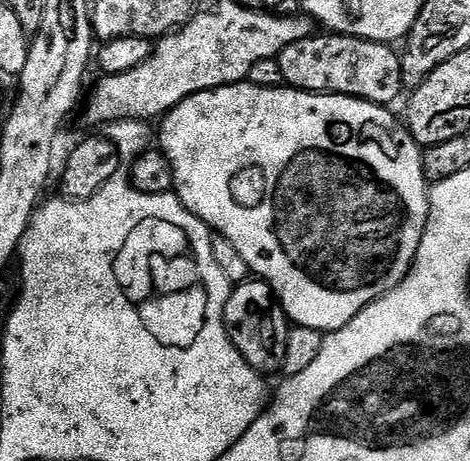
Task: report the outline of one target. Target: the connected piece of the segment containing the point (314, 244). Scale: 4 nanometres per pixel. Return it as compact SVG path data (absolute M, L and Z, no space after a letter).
M244 80L232 86L197 92L181 100L181 104L163 115L163 127L157 130L157 146L173 168L174 193L179 195L181 204L189 208L189 212L193 212L193 216L197 216L215 234L225 236L225 240L229 240L229 244L241 252L252 275L266 282L275 293L288 319L297 326L334 332L345 328L345 324L349 324L357 312L405 280L427 227L431 196L423 171L423 150L406 125L400 119L398 122L391 112L386 106L378 106L360 98L347 98L344 94L310 94L307 90L290 88L257 88L252 82Z

